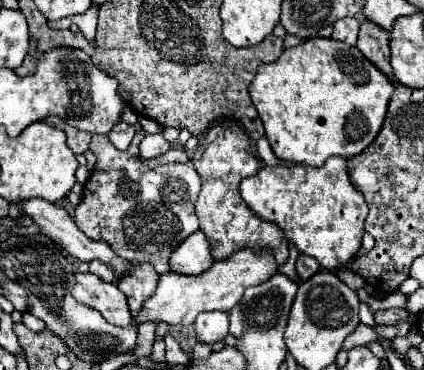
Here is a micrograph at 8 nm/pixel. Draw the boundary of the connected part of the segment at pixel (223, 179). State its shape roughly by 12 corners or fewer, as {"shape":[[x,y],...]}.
{"shape":[[236,124],[206,130],[192,164],[194,204],[214,260],[270,248],[282,230],[252,214],[240,182],[260,170]]}

